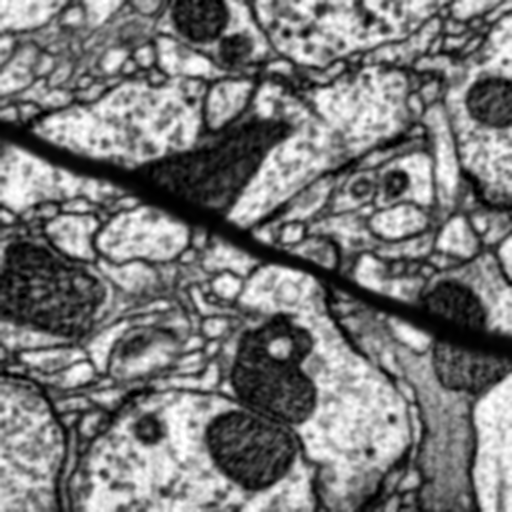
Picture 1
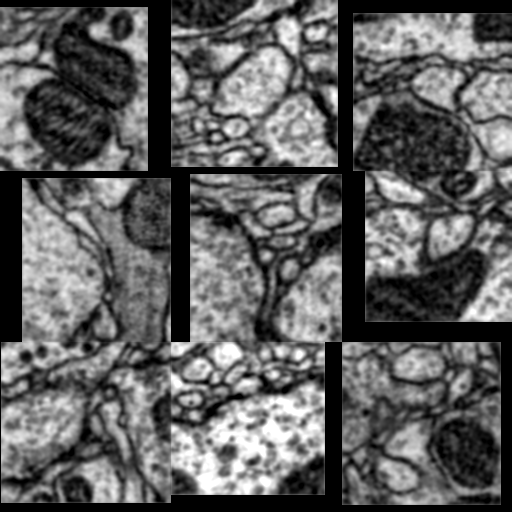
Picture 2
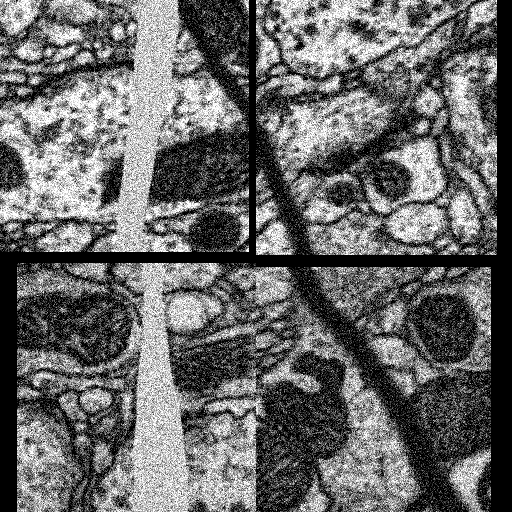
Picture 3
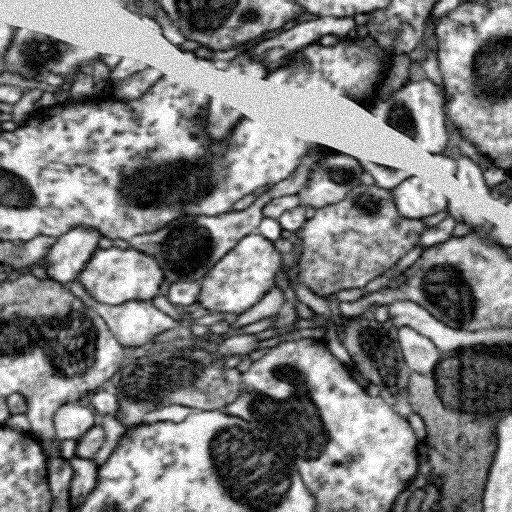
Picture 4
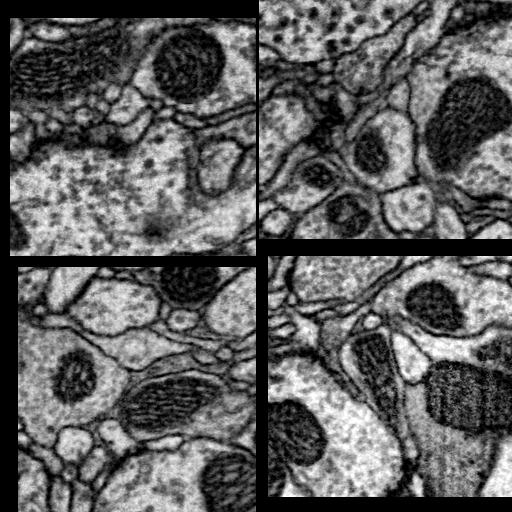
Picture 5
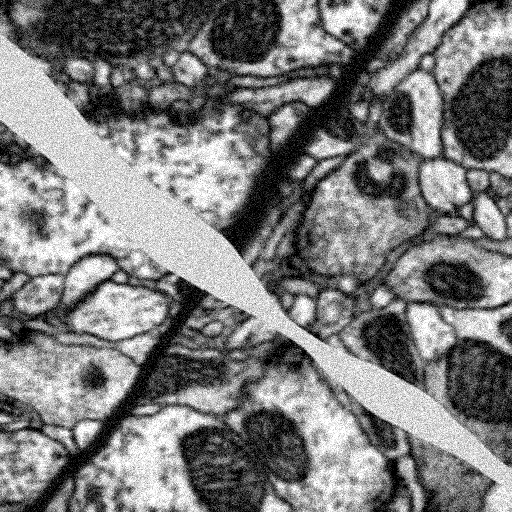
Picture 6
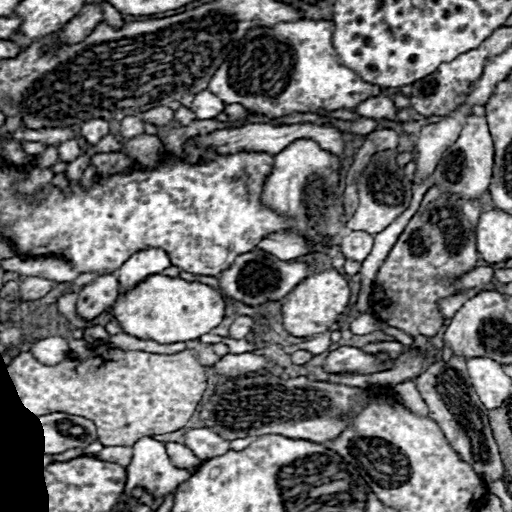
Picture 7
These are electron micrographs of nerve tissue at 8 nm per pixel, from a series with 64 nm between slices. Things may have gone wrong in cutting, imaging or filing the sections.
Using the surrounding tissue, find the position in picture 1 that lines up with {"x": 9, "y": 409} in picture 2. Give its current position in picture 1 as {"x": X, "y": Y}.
{"x": 321, "y": 96}

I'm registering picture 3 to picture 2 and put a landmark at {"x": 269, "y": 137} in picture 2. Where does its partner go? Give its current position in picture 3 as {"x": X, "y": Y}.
{"x": 288, "y": 321}

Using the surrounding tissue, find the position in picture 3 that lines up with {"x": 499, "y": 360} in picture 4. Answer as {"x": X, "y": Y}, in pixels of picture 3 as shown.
{"x": 476, "y": 400}

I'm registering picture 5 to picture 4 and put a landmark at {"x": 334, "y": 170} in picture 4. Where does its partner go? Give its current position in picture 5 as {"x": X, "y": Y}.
{"x": 322, "y": 173}

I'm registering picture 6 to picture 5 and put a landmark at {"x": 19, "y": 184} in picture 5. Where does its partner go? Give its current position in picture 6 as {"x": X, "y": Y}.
{"x": 49, "y": 172}

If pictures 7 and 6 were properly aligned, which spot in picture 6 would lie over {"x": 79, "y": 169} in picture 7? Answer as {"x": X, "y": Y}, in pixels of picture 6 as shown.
{"x": 32, "y": 159}

